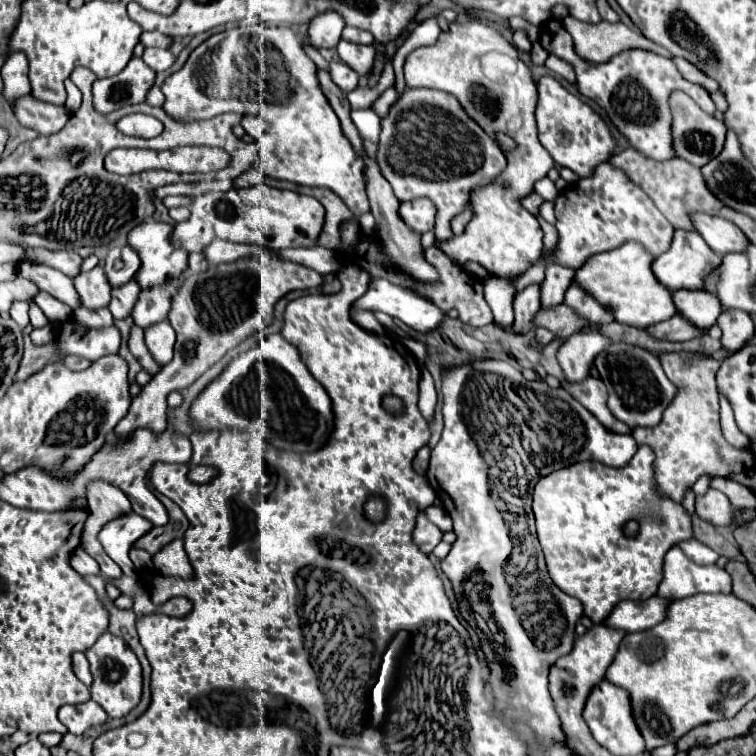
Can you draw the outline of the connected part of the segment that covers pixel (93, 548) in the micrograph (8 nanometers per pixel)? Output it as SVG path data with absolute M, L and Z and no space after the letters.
M96 481L88 485L88 517L82 530L83 549L90 554L100 565L102 573L110 579L120 579L122 571L108 555L104 555L104 549L98 541L98 533L104 527L104 523L110 523L112 519L118 519L122 515L132 513L132 505L128 497L110 483Z

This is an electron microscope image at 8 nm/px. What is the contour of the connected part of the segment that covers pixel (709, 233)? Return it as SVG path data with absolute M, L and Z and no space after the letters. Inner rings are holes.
M690 213L690 221L716 253L726 255L744 249L746 235L732 221L708 213Z

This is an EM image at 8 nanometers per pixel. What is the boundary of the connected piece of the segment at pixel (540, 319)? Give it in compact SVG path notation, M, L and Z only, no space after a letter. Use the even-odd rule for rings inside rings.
M560 303L560 305L554 305L554 307L546 307L546 309L540 309L536 315L534 315L534 327L544 327L548 331L552 331L556 337L560 339L568 339L572 337L574 333L578 333L580 329L584 327L590 327L592 323L578 317L568 305Z

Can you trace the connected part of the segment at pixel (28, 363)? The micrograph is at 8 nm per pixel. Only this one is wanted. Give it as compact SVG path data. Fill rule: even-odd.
M24 337L24 355L22 355L18 373L14 375L14 381L28 379L32 373L40 371L40 367L44 367L52 359L56 359L54 343L48 343L44 347L36 347L36 345L32 345L30 337Z

